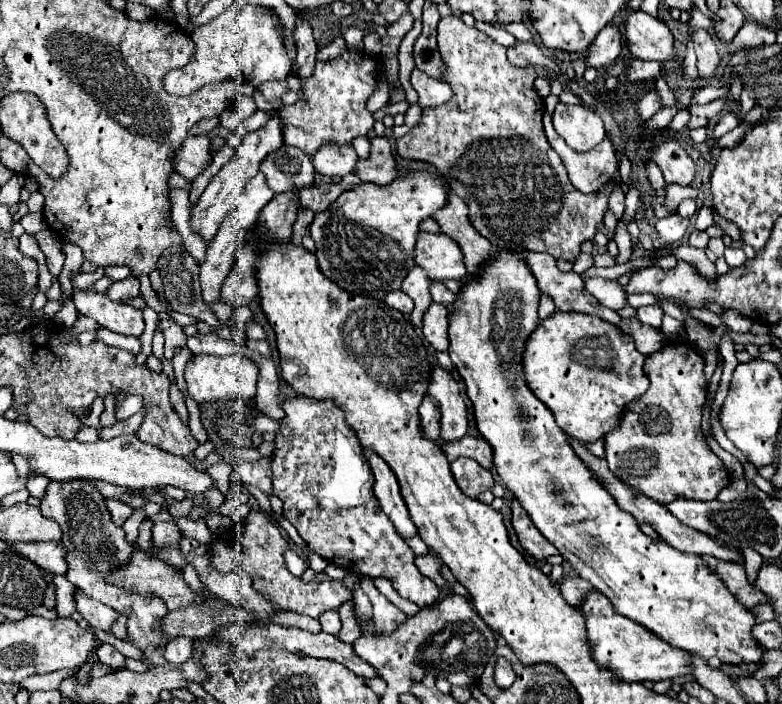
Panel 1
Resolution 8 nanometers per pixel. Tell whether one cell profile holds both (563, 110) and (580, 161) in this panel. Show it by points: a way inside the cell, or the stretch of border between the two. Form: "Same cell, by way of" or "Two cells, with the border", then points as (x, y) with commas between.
Two cells, with the border (552, 114), (555, 132), (573, 150), (588, 152), (595, 146), (598, 146), (607, 136)

